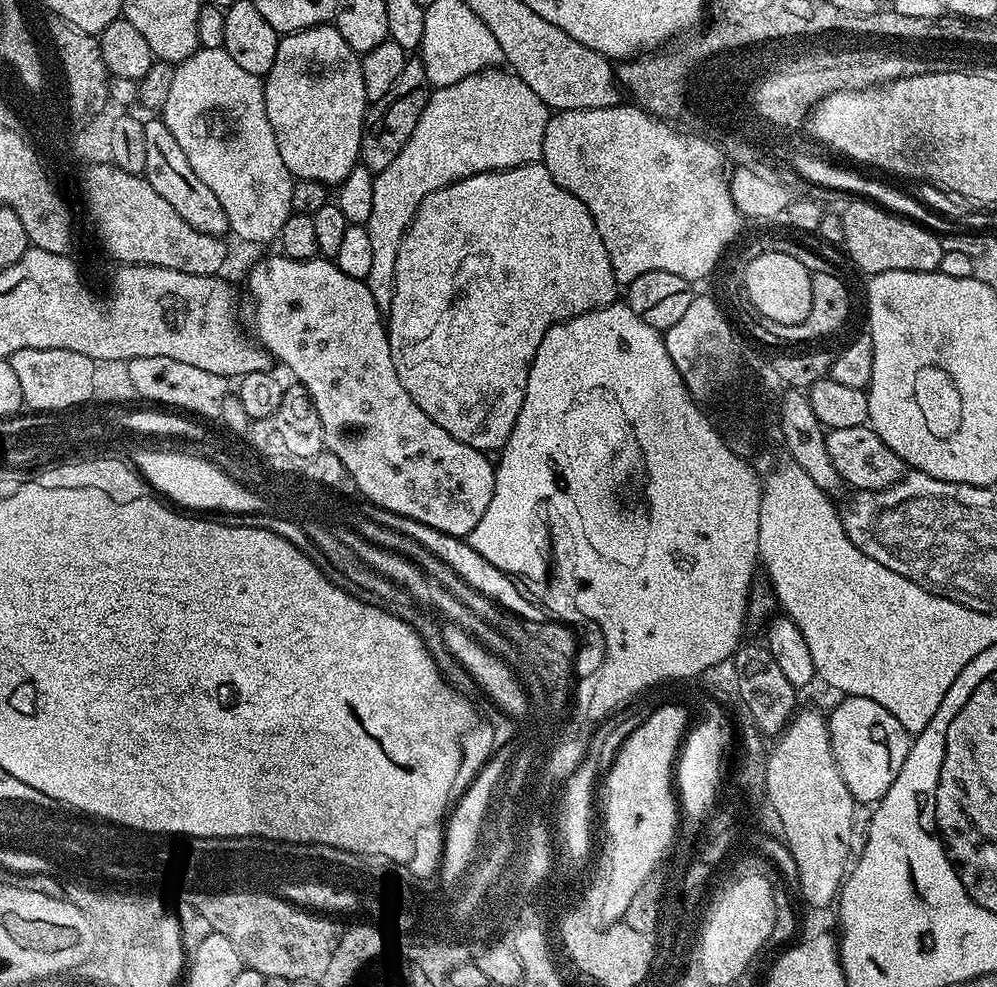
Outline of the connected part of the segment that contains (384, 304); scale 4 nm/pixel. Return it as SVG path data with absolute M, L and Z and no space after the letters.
M485 70L454 82L454 86L437 88L426 102L426 110L410 134L410 142L402 146L398 158L386 166L386 170L374 176L374 206L366 225L370 234L370 243L374 249L367 286L374 294L374 302L382 310L392 305L392 296L396 293L394 286L394 266L398 266L398 250L402 246L404 232L412 224L418 206L434 190L442 190L467 176L483 172L501 172L503 168L517 168L523 164L535 164L543 161L542 138L546 138L546 122L550 110L526 82L522 82L511 71Z

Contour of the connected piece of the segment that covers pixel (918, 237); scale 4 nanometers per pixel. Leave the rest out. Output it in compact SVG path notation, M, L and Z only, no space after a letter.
M856 198L851 202L853 202L853 204L850 205L848 209L843 209L842 212L842 215L844 217L844 243L842 245L842 248L843 251L848 251L849 258L852 259L853 262L856 263L862 271L868 272L867 274L875 274L877 272L889 272L890 270L906 270L907 272L935 272L937 271L937 269L939 269L946 248L945 245L940 245L941 237L937 235L937 233L929 231L928 228L920 223L913 222L911 219L904 219L904 217L901 215L893 215L887 209L880 207L879 204L869 202L867 199Z

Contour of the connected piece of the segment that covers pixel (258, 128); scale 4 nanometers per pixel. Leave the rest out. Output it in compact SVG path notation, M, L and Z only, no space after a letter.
M199 47L194 55L175 65L162 119L178 146L182 146L190 170L202 178L203 184L218 197L222 210L226 210L231 235L248 244L268 244L271 240L273 243L282 226L286 226L286 218L293 215L290 194L294 177L282 162L282 154L278 154L278 142L270 118L266 118L263 79L242 70L225 48Z

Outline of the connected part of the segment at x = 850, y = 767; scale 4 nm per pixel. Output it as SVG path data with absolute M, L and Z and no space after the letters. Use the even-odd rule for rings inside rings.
M844 696L841 701L826 716L834 762L857 805L872 806L884 797L898 778L898 770L902 770L902 762L908 757L910 734L886 706L878 706L878 702L870 698Z

